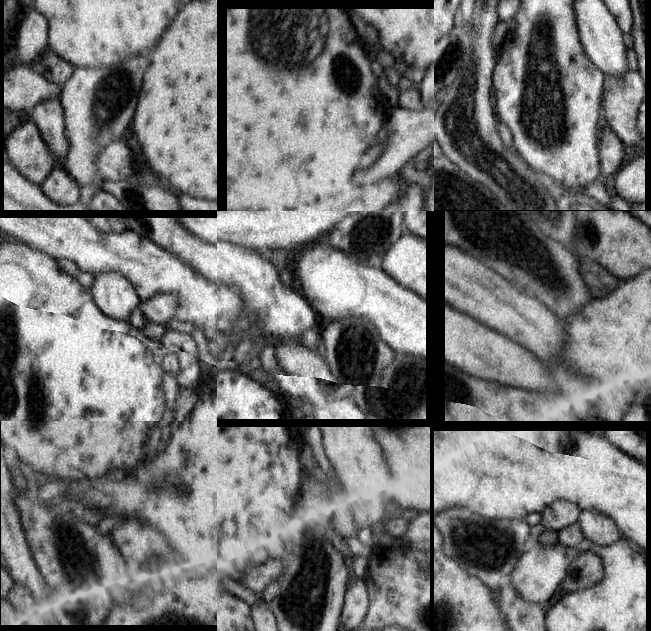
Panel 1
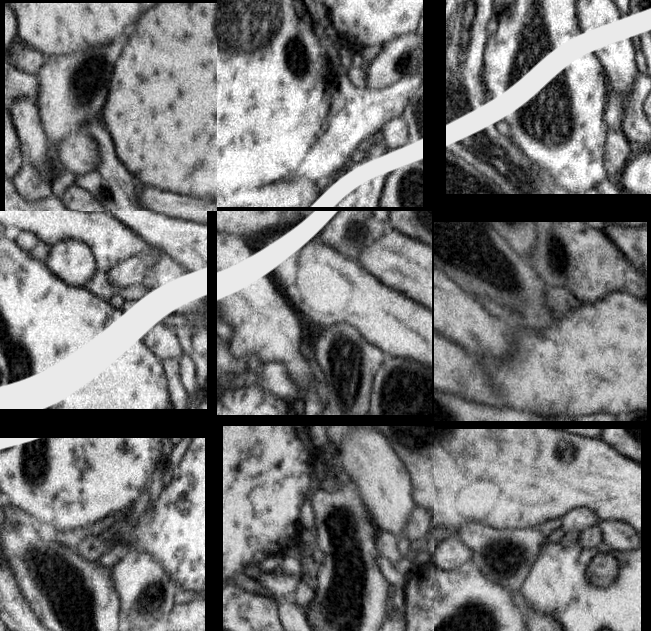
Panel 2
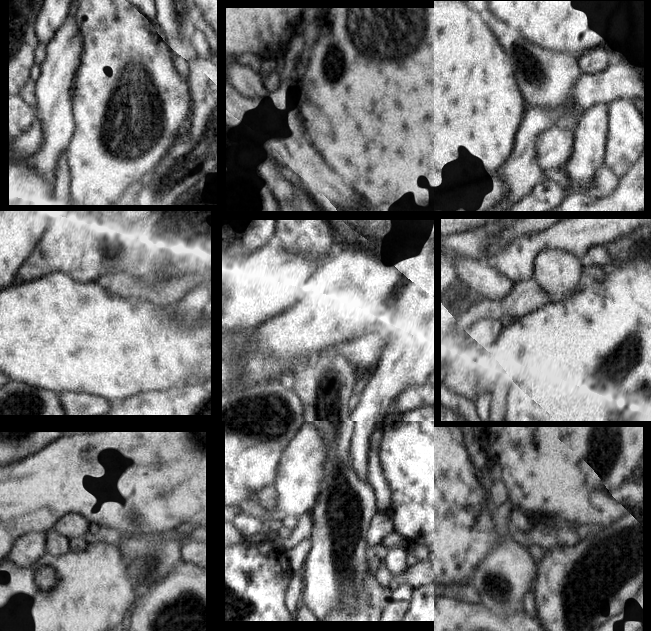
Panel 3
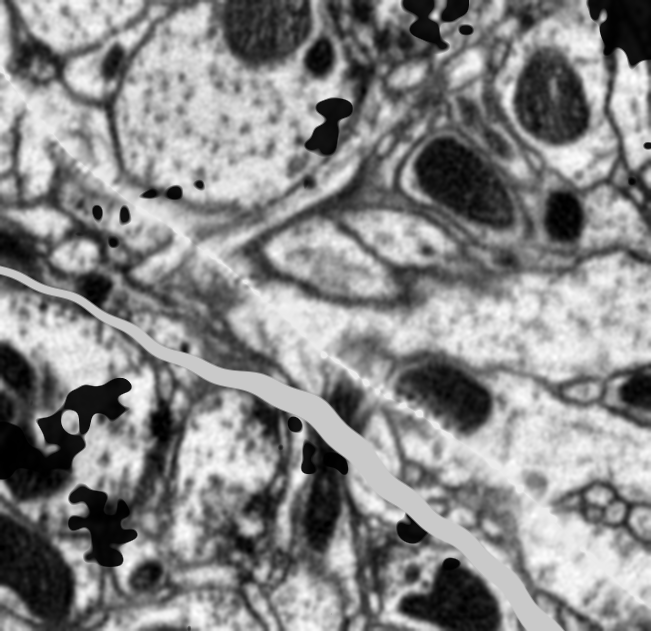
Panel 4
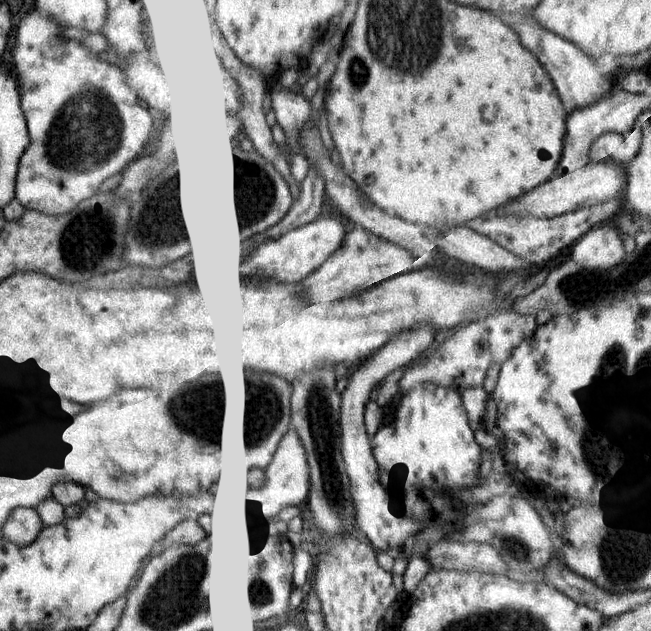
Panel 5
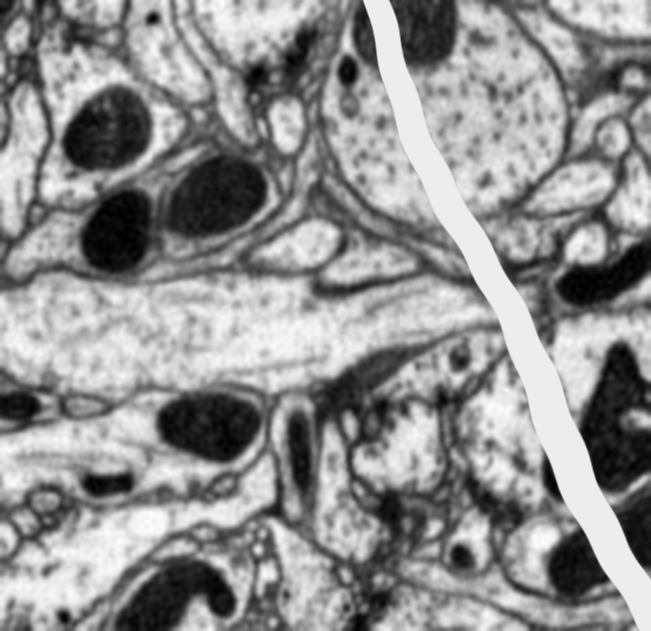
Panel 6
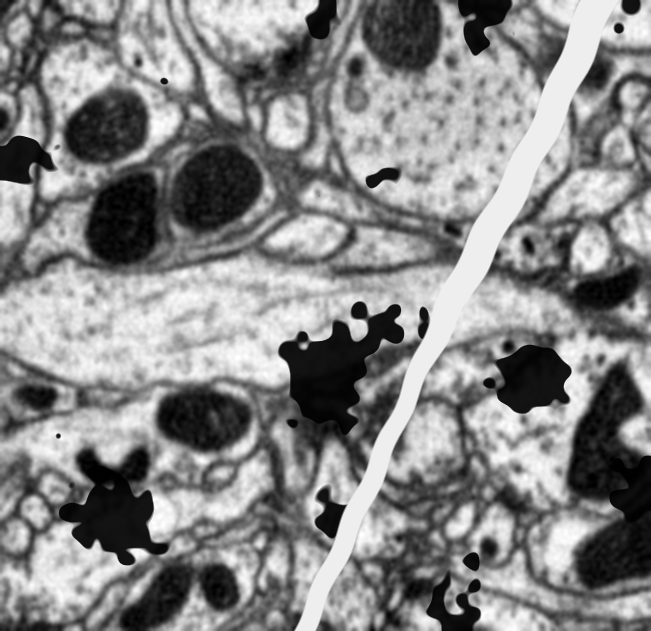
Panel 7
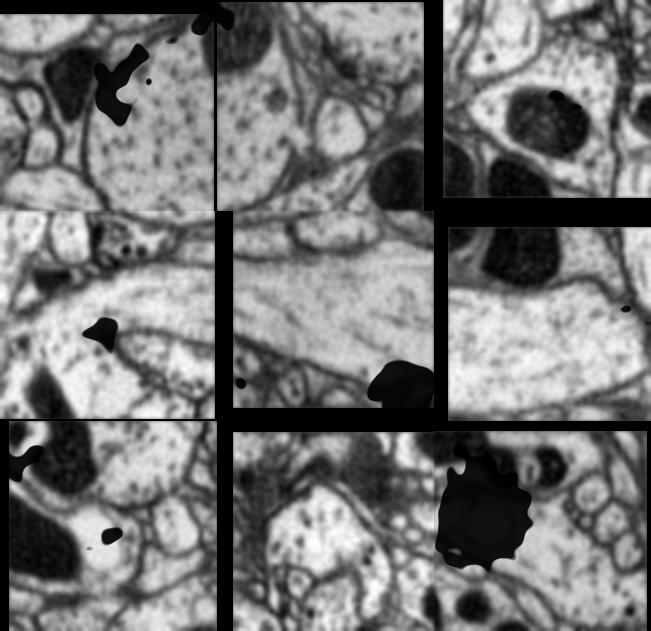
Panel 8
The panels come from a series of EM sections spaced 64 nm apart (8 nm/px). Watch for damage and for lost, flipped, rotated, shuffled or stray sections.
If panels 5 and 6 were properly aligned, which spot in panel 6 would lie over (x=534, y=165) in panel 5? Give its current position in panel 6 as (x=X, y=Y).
(x=537, y=157)

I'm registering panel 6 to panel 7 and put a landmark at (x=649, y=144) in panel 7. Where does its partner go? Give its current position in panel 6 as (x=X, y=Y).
(x=646, y=132)

